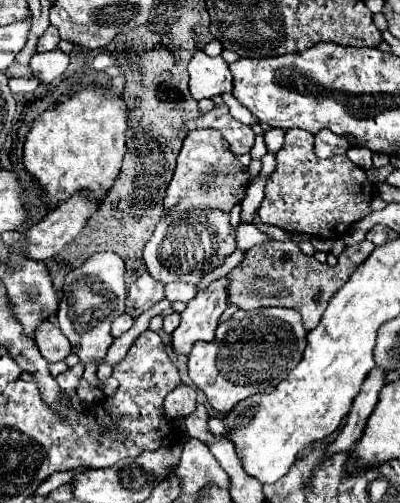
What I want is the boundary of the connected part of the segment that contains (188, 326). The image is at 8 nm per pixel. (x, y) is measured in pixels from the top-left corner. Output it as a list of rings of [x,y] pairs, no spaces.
[[[219,279],[209,285],[207,291],[197,293],[181,313],[181,325],[171,335],[175,353],[189,355],[197,341],[209,343],[219,325],[219,317],[227,307],[227,279]]]

